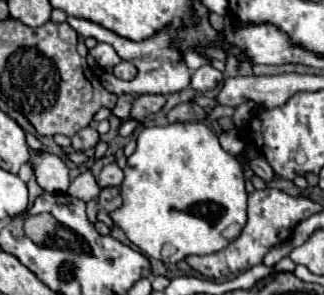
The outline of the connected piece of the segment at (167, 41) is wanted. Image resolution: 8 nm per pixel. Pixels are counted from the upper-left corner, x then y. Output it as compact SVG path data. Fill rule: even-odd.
M68 16L68 24L78 34L82 34L84 38L92 36L98 42L106 42L106 44L114 46L114 50L118 52L118 56L122 60L126 60L126 62L130 62L130 64L136 66L138 74L132 80L128 80L128 82L124 82L124 80L117 78L112 73L104 71L100 79L102 86L108 92L112 92L116 96L120 96L120 94L132 94L132 96L136 96L136 94L172 94L172 92L180 92L180 90L184 90L184 88L190 86L190 76L192 74L190 74L190 70L188 70L188 66L184 62L184 52L182 52L180 40L178 40L178 36L176 36L176 32L172 28L162 28L156 34L152 34L150 38L144 38L144 40L136 42L136 40L122 38L116 32L112 32L112 30L108 30L108 28L96 24L96 22L92 22L92 20Z

